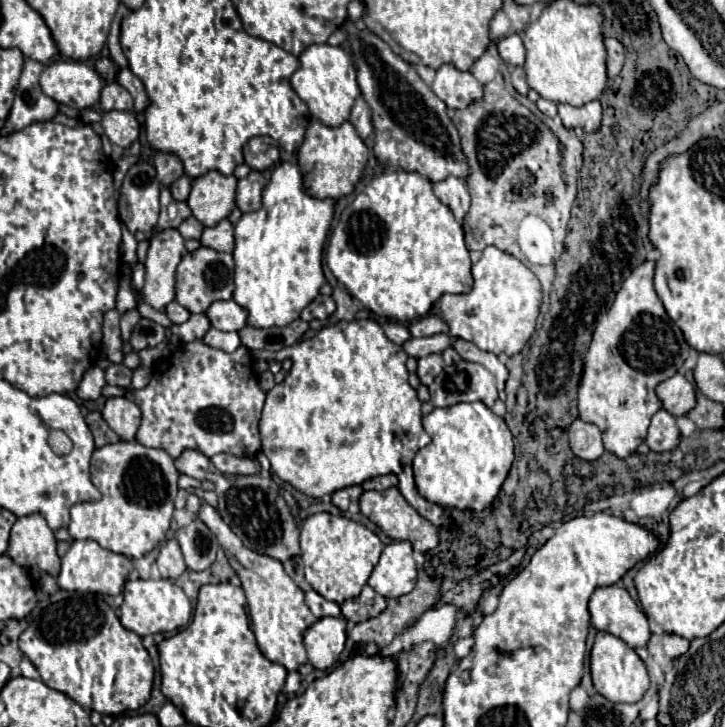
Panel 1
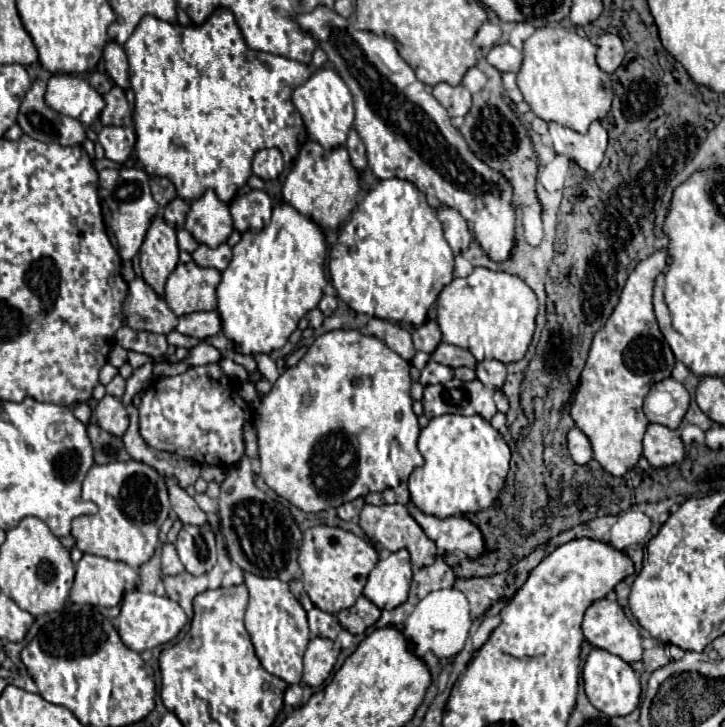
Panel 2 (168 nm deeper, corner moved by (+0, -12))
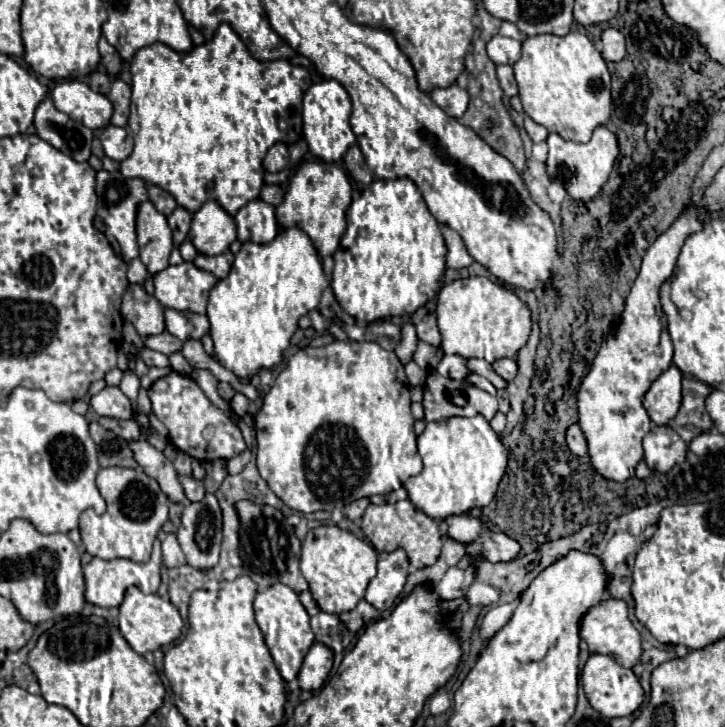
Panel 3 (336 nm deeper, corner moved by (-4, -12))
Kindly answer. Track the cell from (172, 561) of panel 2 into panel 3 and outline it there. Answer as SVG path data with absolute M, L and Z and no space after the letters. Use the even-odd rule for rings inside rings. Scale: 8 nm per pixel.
M166 534L166 538L162 540L162 556L164 556L164 564L168 568L178 568L178 566L186 564L184 552L174 534Z

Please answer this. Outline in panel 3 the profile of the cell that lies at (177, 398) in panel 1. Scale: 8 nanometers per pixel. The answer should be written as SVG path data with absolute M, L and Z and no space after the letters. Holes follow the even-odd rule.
M172 372L166 378L160 378L152 384L148 390L148 396L152 400L152 412L160 416L164 426L168 428L170 442L182 450L184 454L200 460L200 462L212 462L218 458L230 460L244 452L246 444L238 426L238 414L228 416L224 410L220 410L216 404L208 400L208 396L202 392L202 388L192 380L190 376ZM206 444L206 448L204 448ZM204 448L204 450L202 450ZM206 452L206 454L202 454Z

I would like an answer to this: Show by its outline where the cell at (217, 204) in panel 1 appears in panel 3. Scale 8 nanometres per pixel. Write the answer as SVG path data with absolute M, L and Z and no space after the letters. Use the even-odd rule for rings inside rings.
M208 200L194 214L188 240L196 246L198 252L208 256L226 252L236 240L234 218L216 200Z

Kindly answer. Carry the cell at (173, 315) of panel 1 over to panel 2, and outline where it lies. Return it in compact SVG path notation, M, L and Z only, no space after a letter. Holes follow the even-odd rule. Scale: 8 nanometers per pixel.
M134 278L128 284L124 316L132 330L146 330L154 334L168 334L178 322L164 298L158 296L142 278Z

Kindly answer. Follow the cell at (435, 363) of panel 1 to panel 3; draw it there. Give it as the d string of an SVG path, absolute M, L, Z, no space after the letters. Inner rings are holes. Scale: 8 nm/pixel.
M444 356L442 362L438 364L438 372L442 376L450 376L456 380L464 380L468 376L466 360L462 356Z

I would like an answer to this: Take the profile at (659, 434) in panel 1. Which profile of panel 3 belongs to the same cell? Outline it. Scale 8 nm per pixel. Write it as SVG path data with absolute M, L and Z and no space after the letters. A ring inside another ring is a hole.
M652 426L644 436L644 460L654 472L668 472L686 460L686 442L668 426Z

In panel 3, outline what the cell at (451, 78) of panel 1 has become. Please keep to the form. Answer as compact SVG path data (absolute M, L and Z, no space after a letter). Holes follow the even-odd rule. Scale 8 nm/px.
M452 84L448 88L436 88L430 92L432 100L450 116L454 118L460 118L466 108L468 108L468 102L470 102L470 96L464 88L460 88L458 84Z

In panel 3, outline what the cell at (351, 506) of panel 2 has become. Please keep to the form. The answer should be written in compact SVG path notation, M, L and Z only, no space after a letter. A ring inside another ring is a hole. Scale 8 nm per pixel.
M360 498L360 500L350 502L348 506L344 506L344 510L342 510L342 512L344 512L344 516L346 516L346 518L350 518L350 520L360 520L368 504L370 504L370 500L368 500L368 498Z

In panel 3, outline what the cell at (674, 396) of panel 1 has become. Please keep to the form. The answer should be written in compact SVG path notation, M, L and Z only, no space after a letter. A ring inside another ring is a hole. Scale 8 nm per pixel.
M672 366L668 372L658 376L652 388L644 396L644 408L648 410L654 424L664 426L672 422L682 404L682 372Z

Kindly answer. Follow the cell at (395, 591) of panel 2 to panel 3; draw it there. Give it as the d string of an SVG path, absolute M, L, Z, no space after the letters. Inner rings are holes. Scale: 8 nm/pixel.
M394 550L380 558L378 574L370 580L366 588L366 600L378 610L392 610L396 598L404 590L408 578L410 560L404 550Z

